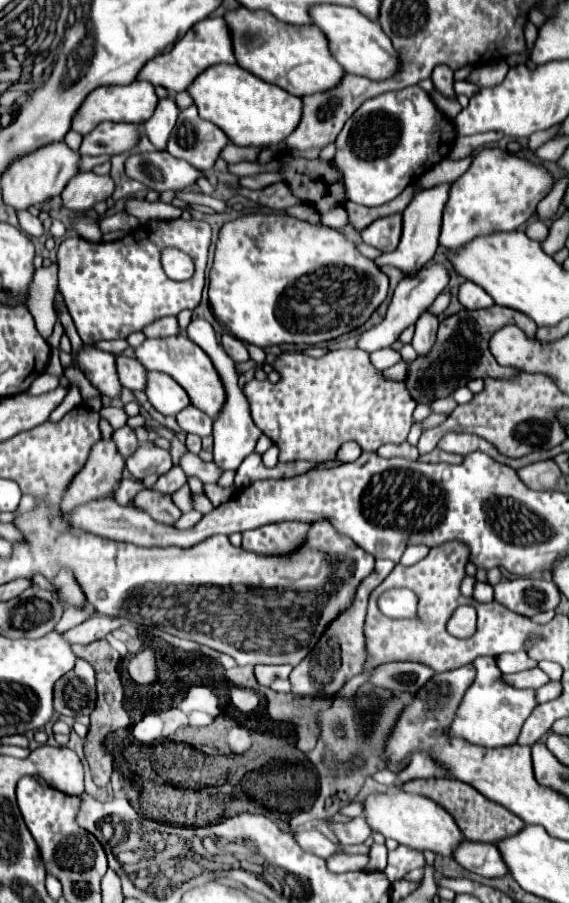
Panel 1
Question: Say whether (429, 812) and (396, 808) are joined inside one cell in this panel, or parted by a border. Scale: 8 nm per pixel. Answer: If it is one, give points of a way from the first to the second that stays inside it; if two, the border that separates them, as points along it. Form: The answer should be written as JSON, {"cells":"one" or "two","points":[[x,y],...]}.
{"cells":"one","points":[[413,816]]}

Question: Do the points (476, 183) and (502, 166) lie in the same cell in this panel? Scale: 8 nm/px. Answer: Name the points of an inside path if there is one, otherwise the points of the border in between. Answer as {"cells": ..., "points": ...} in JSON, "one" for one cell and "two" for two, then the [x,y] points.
{"cells":"one","points":[[494,176]]}

